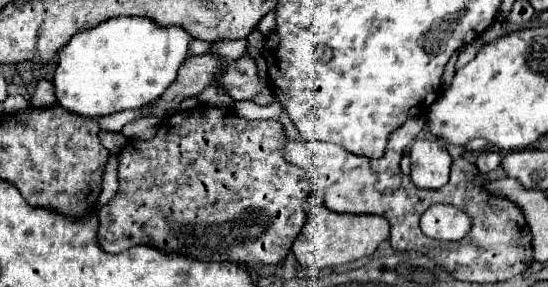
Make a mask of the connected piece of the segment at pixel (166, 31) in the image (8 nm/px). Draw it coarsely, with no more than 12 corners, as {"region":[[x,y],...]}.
{"region":[[109,18],[59,50],[57,104],[85,118],[147,106],[195,38]]}

